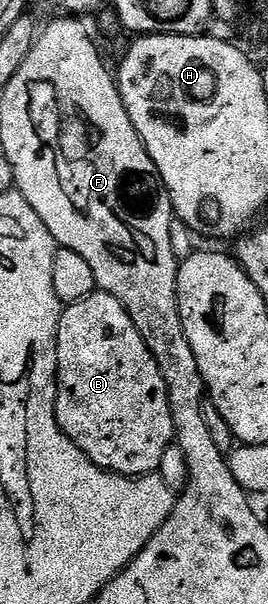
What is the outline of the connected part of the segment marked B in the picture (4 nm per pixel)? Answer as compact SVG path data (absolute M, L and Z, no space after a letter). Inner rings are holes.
M99 291L92 293L86 299L67 306L60 314L60 326L56 336L56 418L58 427L75 445L82 450L95 465L108 473L120 473L123 477L147 477L155 474L162 463L162 455L166 455L169 445L173 444L176 428L170 415L170 399L166 391L166 379L162 379L162 371L158 371L158 363L154 363L154 355L150 355L150 347L142 339L138 327L134 327L134 319L109 293Z

